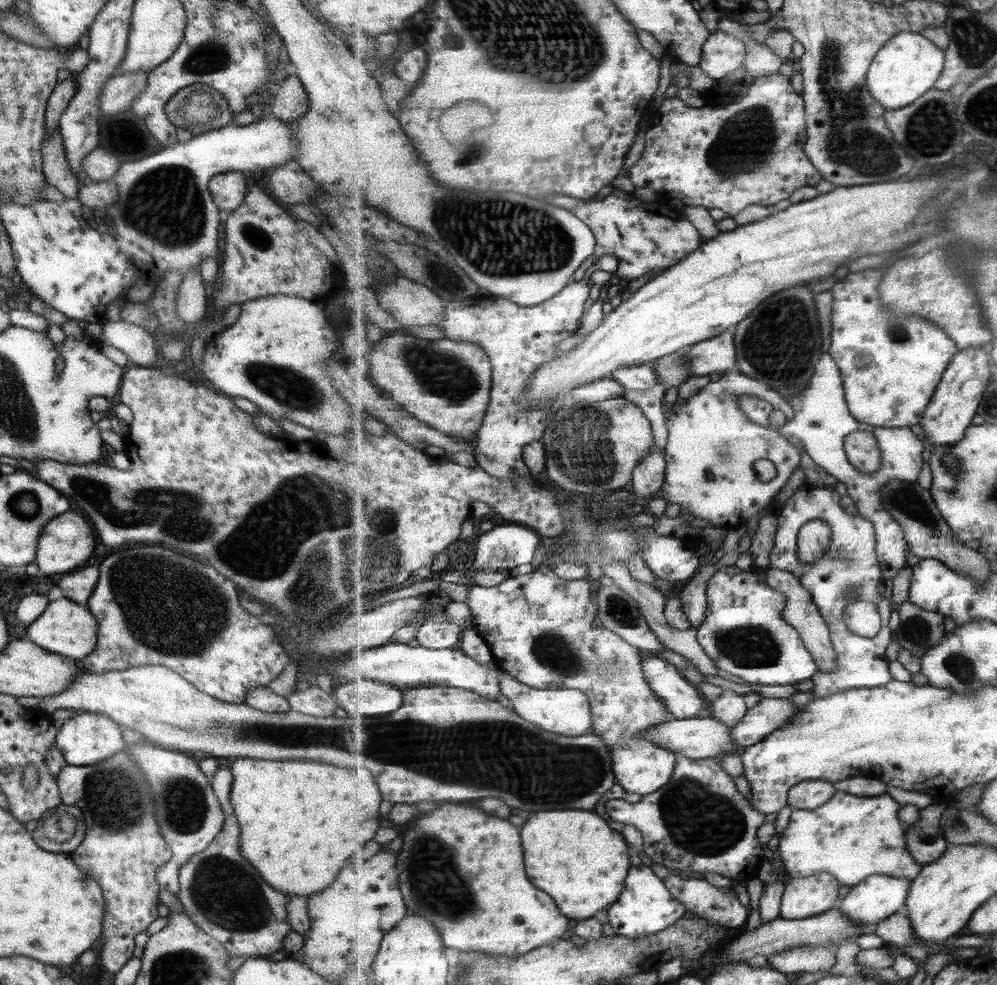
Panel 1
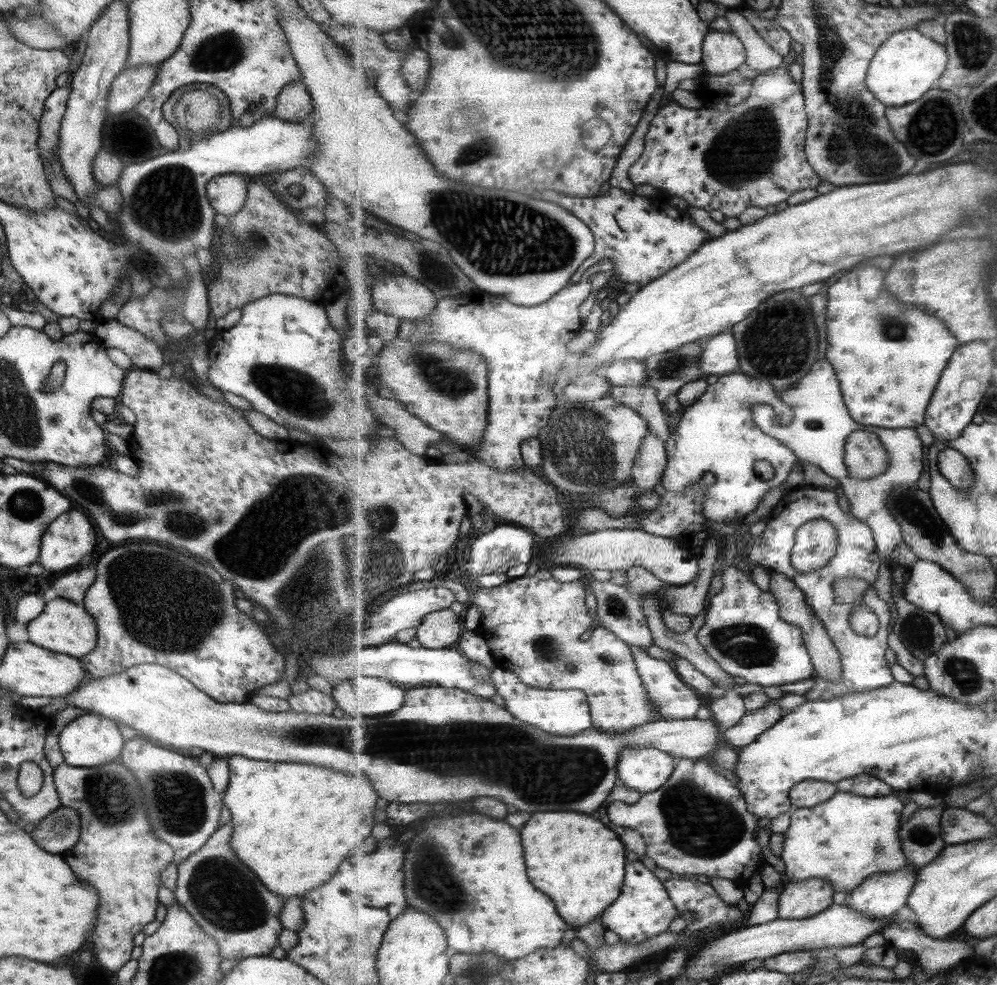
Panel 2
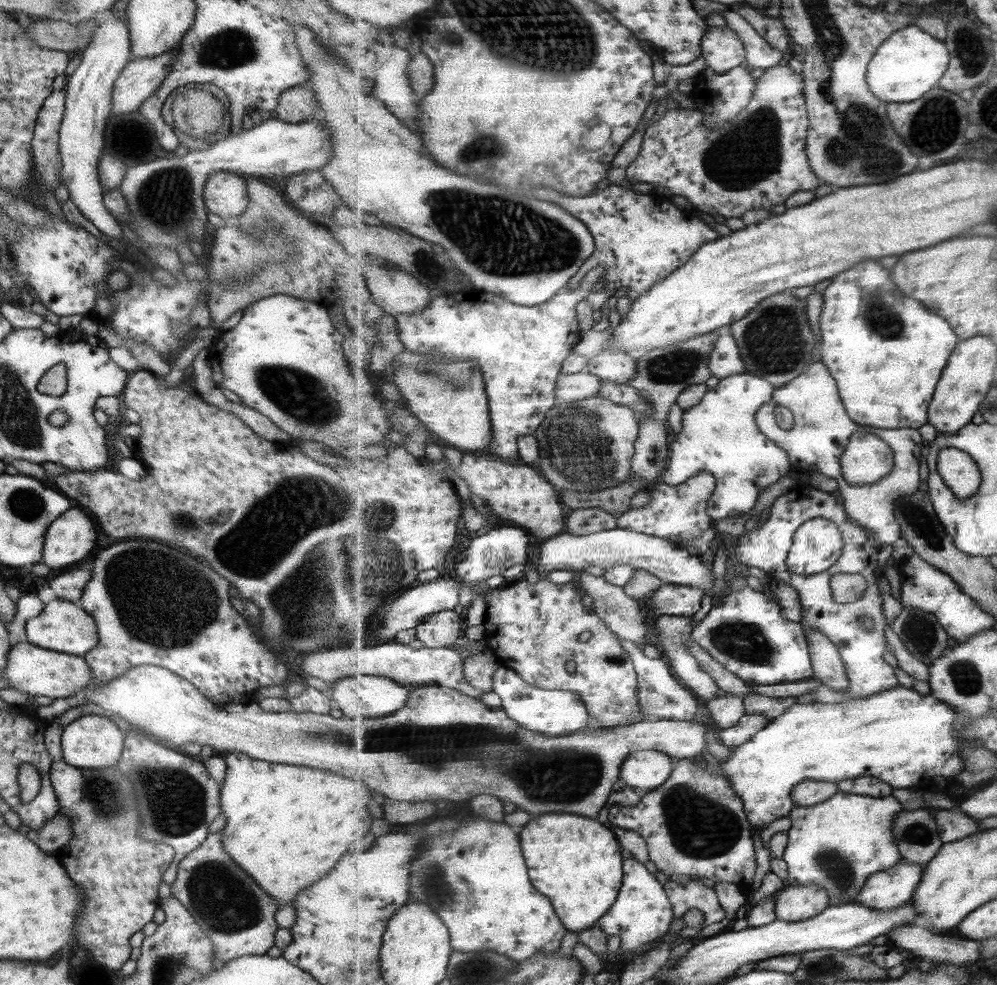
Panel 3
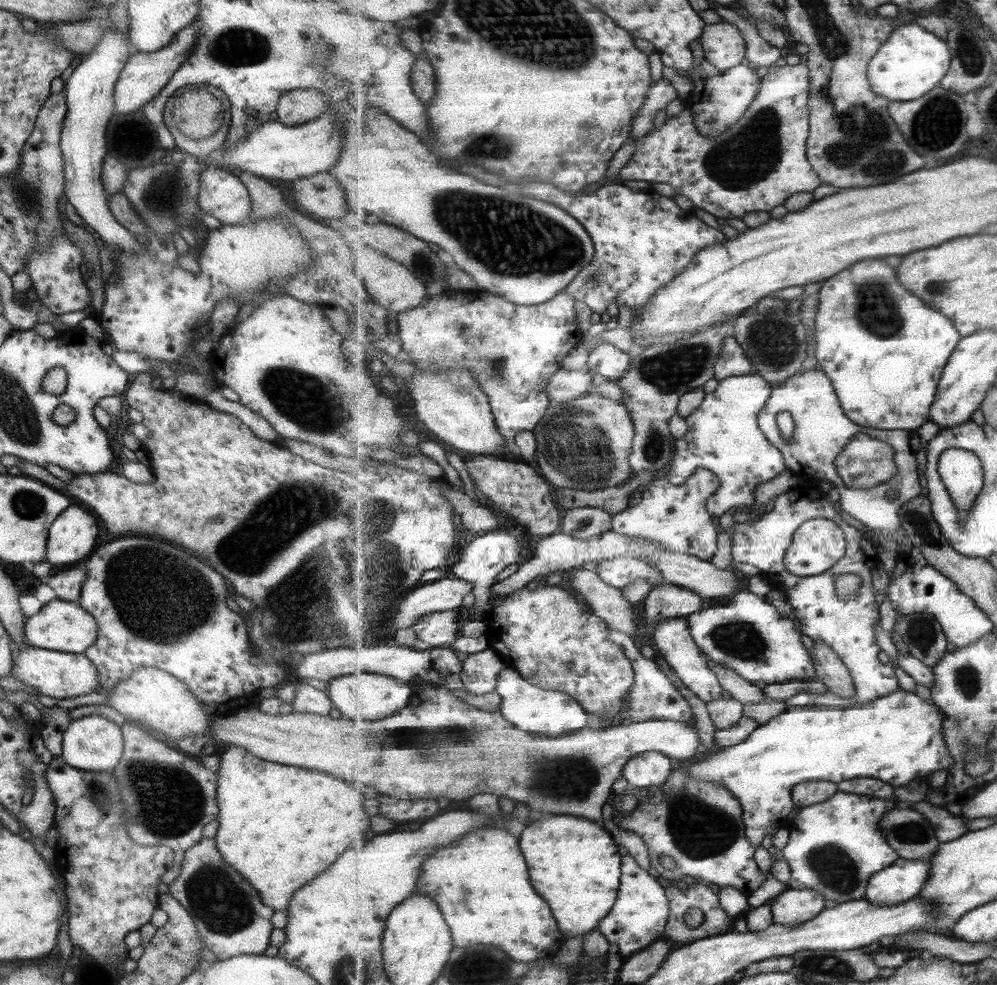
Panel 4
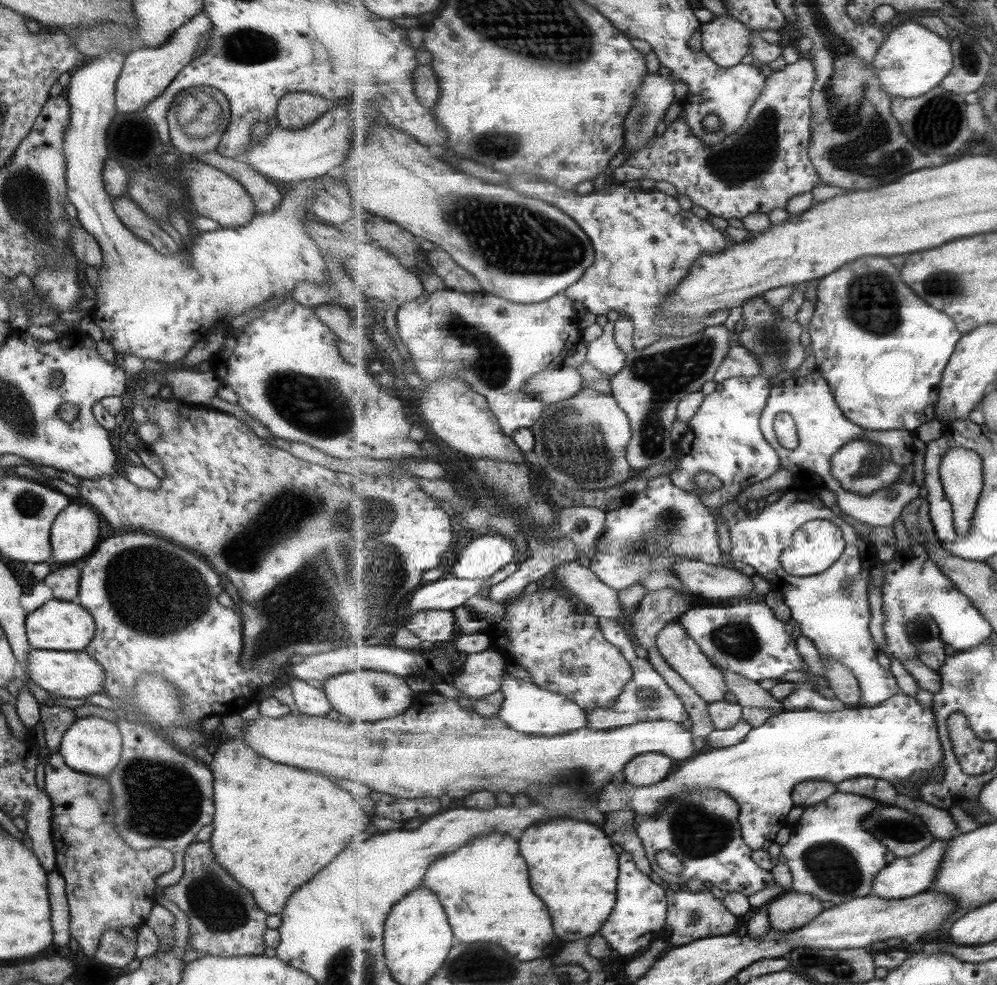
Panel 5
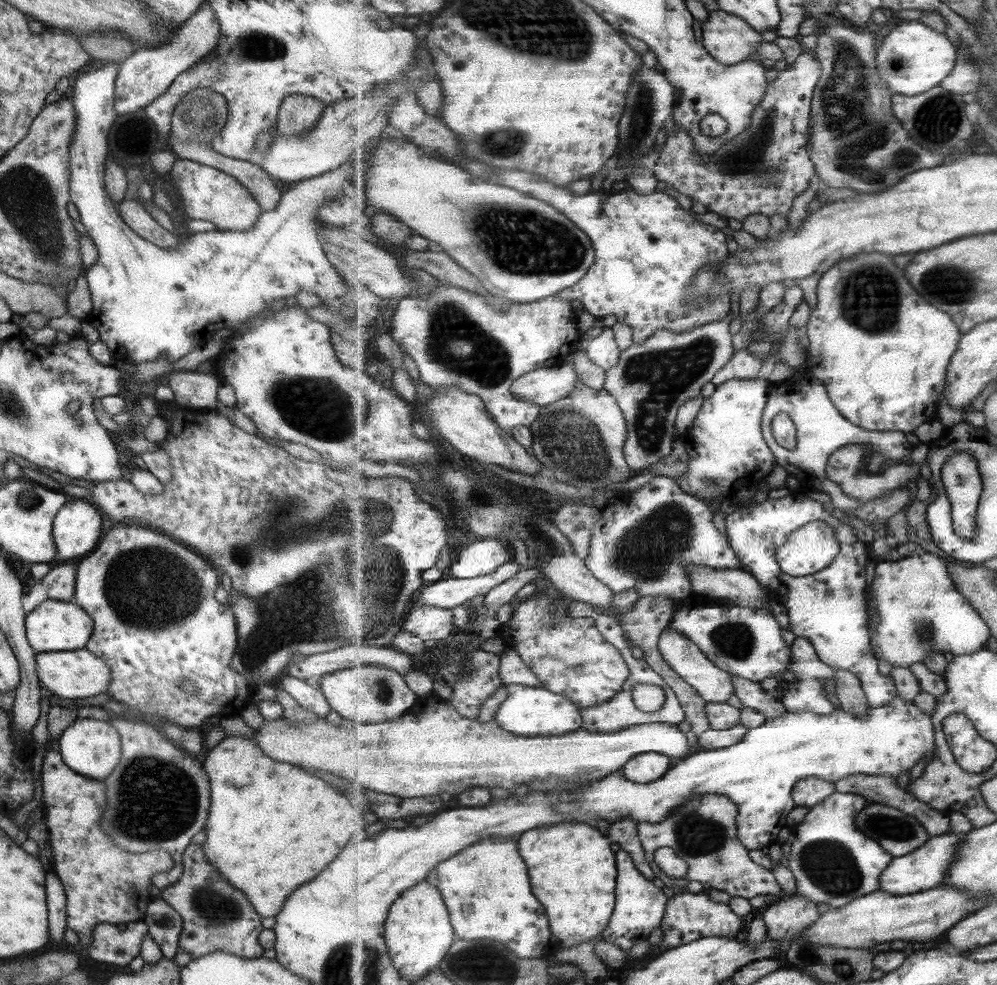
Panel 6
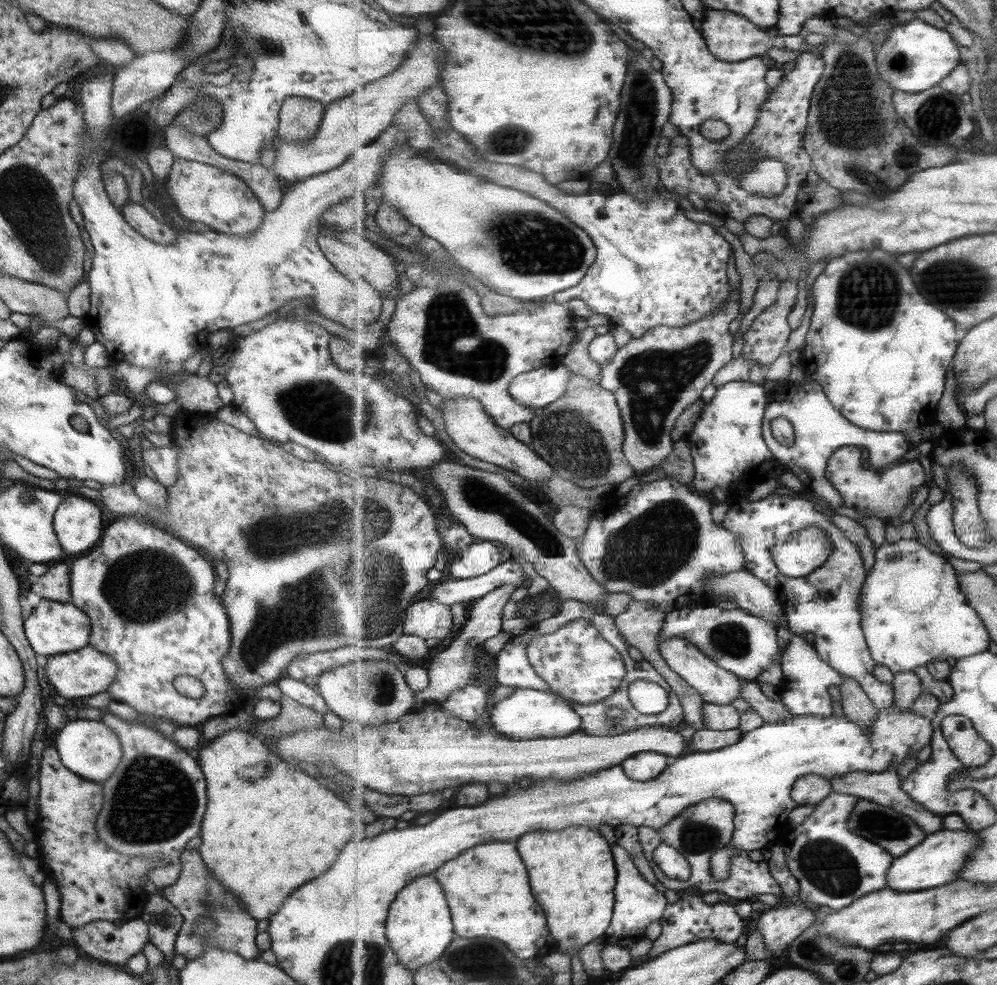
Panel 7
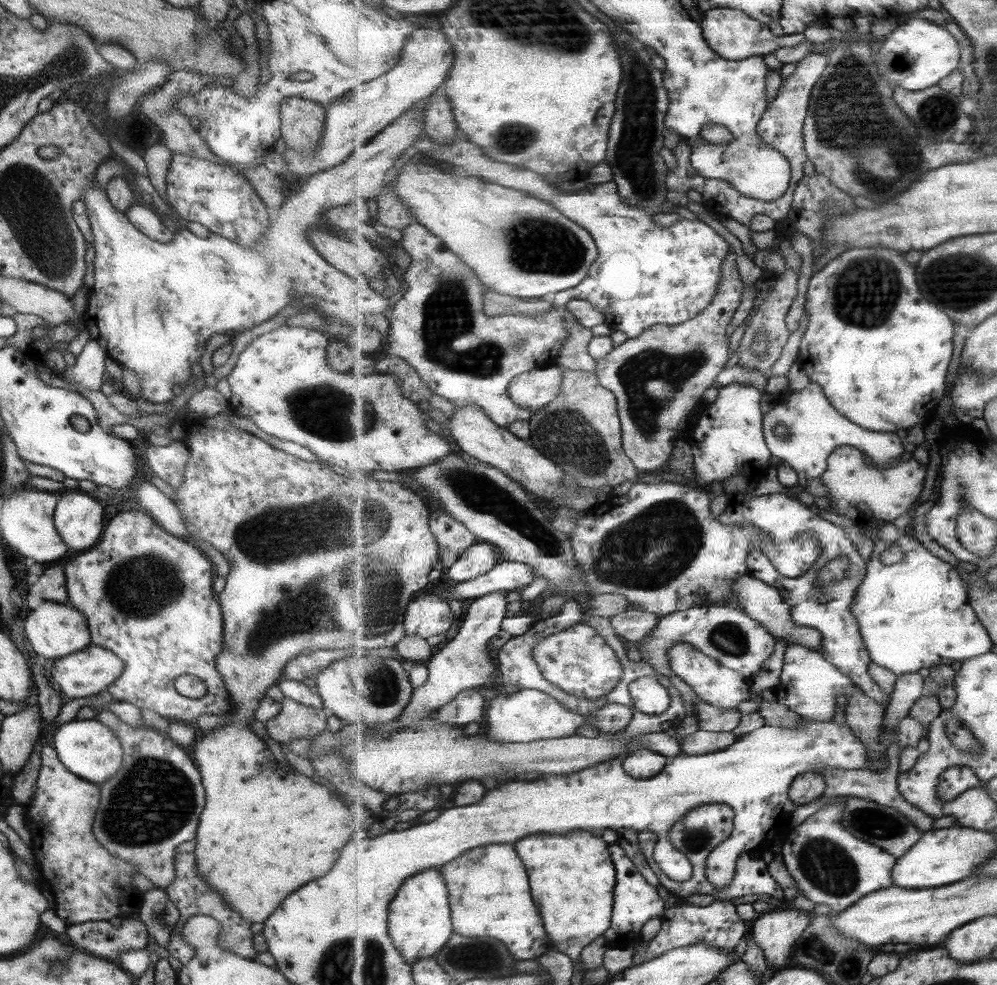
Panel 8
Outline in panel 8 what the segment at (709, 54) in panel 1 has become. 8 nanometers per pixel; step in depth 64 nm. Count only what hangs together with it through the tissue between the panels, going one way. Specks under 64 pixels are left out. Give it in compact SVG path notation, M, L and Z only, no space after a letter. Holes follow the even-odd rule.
M713 8L702 14L701 26L709 46L726 60L746 60L753 56L765 56L777 51L779 48L791 47L807 42L805 34L781 35L773 34L770 24L763 24L759 20L753 20L746 12L735 8Z

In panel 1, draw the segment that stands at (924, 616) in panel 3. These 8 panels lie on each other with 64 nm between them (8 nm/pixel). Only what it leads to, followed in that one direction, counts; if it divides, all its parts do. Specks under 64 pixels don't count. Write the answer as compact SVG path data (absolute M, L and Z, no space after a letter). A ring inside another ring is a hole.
M909 599L901 602L901 626L897 636L905 648L919 658L945 639L945 617L939 612L928 611Z

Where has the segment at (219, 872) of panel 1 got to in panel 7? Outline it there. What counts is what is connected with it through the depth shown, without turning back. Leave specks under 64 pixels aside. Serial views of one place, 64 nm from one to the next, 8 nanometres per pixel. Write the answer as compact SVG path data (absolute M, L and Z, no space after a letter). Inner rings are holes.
M197 848L183 849L179 854L181 870L174 885L160 888L159 891L165 900L168 900L182 916L181 926L173 942L173 954L181 954L185 962L196 959L205 948L218 948L227 952L234 952L245 960L257 959L260 950L255 945L257 934L257 921L245 911L245 905L225 889L211 871L203 865L203 859ZM199 918L207 918L215 924L215 929L207 933L205 937L199 937L195 932L195 926Z

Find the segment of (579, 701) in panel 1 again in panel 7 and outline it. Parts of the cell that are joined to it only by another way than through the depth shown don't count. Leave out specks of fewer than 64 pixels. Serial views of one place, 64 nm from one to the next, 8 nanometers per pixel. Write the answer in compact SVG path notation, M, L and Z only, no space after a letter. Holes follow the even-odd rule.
M516 688L507 698L497 702L490 710L490 720L501 735L519 740L569 736L579 731L583 724L582 716L570 701L557 693L532 688Z

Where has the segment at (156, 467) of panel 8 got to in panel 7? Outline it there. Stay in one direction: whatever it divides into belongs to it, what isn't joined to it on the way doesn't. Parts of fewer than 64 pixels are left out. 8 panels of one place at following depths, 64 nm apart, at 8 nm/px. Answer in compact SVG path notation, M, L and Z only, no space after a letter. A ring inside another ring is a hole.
M173 446L153 447L140 451L140 460L149 466L155 480L169 486L177 478L177 452Z

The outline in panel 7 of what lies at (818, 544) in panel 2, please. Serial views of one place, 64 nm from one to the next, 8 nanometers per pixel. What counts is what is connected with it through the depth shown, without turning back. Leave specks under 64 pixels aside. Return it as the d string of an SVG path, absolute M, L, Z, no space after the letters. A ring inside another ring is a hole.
M811 525L786 543L778 543L771 555L781 574L803 578L823 566L833 548L827 531L819 525Z

